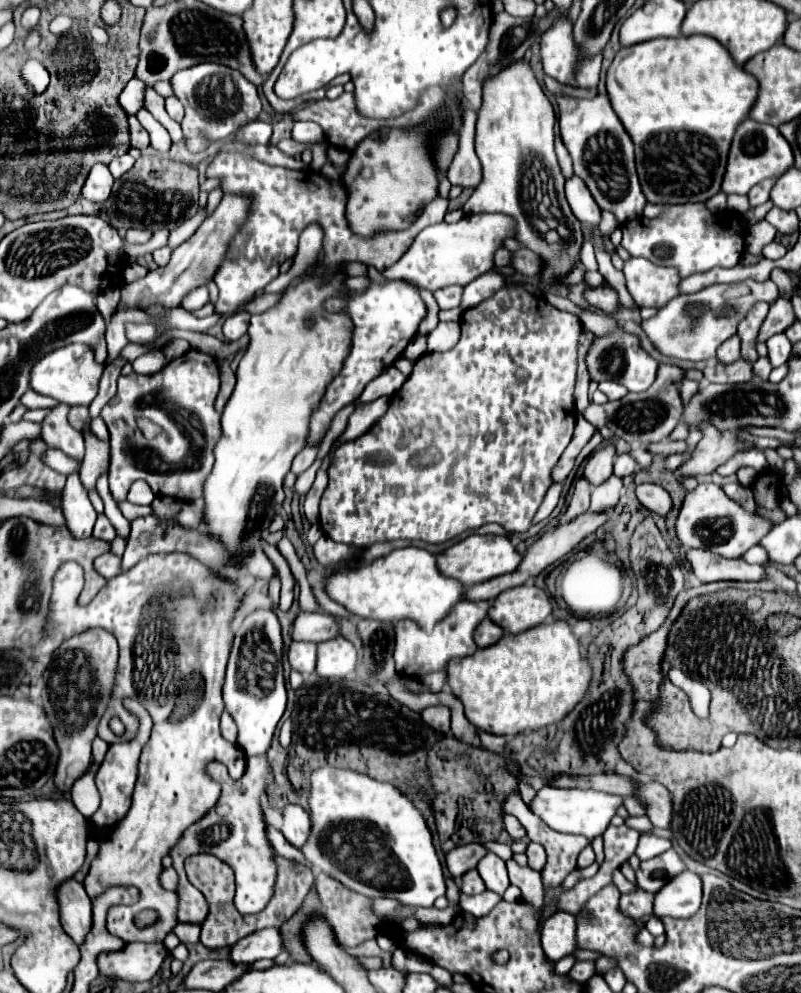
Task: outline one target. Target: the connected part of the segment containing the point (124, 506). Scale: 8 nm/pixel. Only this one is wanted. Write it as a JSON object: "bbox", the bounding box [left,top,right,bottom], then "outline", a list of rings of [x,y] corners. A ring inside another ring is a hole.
{"bbox":[118,500,154,522],"outline":[[[126,500],[120,502],[118,508],[122,510],[122,514],[124,514],[124,518],[126,518],[128,522],[132,522],[132,520],[136,520],[136,518],[140,518],[140,516],[154,514],[154,510],[152,510],[150,506],[134,506],[134,504],[128,504]]]}

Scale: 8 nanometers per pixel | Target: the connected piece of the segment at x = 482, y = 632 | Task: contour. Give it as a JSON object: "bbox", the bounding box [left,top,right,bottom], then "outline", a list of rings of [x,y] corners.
{"bbox":[474,618,504,648],"outline":[[[486,618],[474,632],[474,640],[476,640],[478,648],[488,648],[488,646],[496,644],[502,636],[504,636],[504,630],[498,624],[494,624],[490,618]]]}

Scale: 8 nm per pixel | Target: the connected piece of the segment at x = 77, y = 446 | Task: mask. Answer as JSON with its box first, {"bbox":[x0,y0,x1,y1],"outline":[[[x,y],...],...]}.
{"bbox":[42,404,84,460],"outline":[[[58,404],[58,408],[54,408],[44,418],[42,422],[42,440],[56,450],[62,450],[64,454],[82,460],[84,458],[84,436],[82,432],[78,432],[76,428],[72,428],[66,420],[70,406],[66,404]]]}

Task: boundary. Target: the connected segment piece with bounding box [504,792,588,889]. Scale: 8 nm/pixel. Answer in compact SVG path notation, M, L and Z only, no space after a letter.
M514 792L506 802L504 802L504 812L506 814L512 814L520 820L520 824L526 828L528 832L528 838L532 842L540 842L544 848L546 848L546 866L542 868L542 882L544 882L544 889L555 888L558 884L564 882L564 878L574 870L574 864L576 864L576 856L580 854L580 850L588 844L588 840L584 836L572 836L572 834L560 834L560 832L554 832L548 824L544 824L542 820L538 820L538 816L534 816L530 812L530 808L522 802L520 794Z

